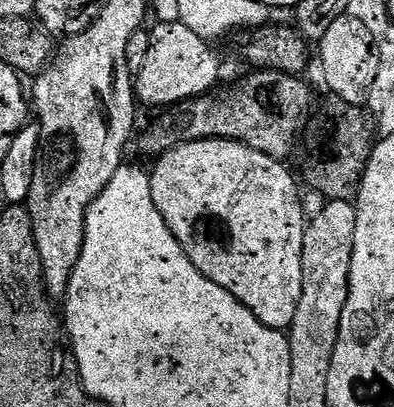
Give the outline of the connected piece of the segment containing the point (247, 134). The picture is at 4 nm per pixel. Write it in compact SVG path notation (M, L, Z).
M257 69L249 74L253 75L226 91L217 89L208 95L198 95L196 99L187 99L184 103L162 110L158 114L161 116L141 135L142 153L160 157L178 143L200 139L234 139L246 143L251 149L267 153L267 157L272 159L288 160L297 138L302 137L306 130L314 106L313 95L304 78L285 71Z

